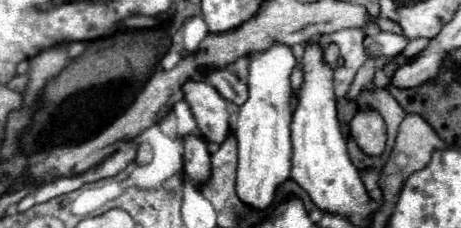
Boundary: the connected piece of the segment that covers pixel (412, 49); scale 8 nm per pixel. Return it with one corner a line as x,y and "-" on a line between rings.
416,38
416,40
412,40
412,42
404,48
404,56
406,56
406,58
412,58
412,56
420,54
428,44
430,44
428,38

